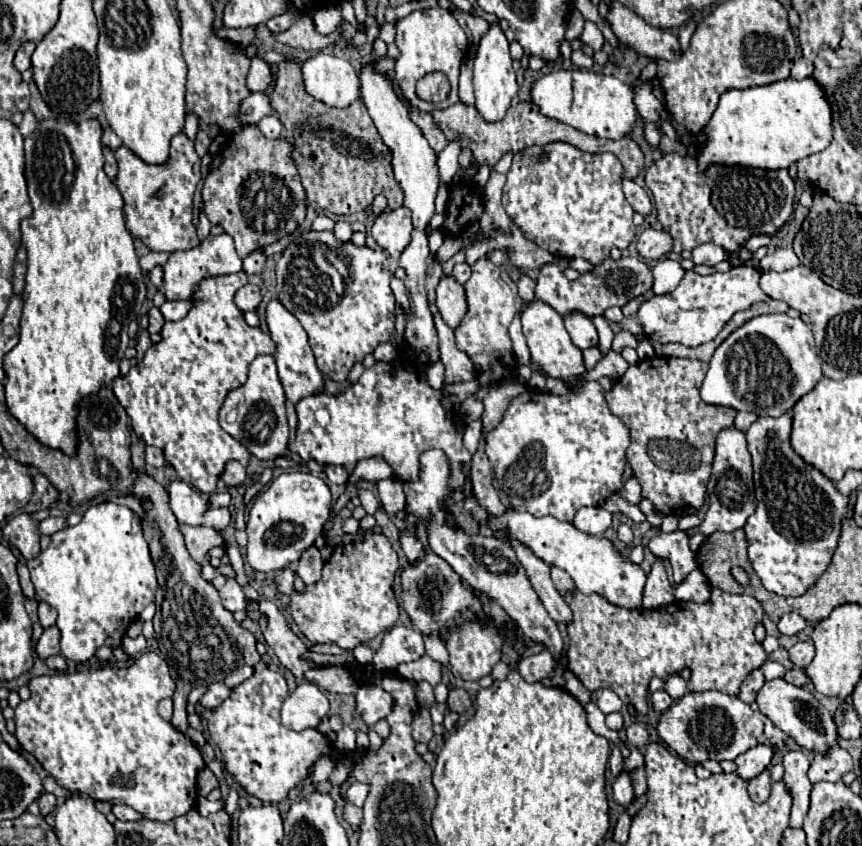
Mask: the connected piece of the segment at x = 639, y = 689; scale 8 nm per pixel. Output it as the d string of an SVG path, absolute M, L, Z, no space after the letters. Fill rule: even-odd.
M551 567L551 579L573 611L573 621L567 625L569 631L569 669L577 679L589 689L597 691L601 687L613 689L625 705L633 705L639 715L647 715L647 687L651 677L673 677L685 667L691 669L689 691L709 691L717 689L727 695L739 695L739 687L745 677L763 665L761 661L761 643L757 643L753 631L755 625L763 619L761 603L751 595L733 595L713 589L713 599L709 603L697 605L693 601L675 601L663 609L621 609L611 605L601 595L583 595L575 589L573 579L559 567Z

